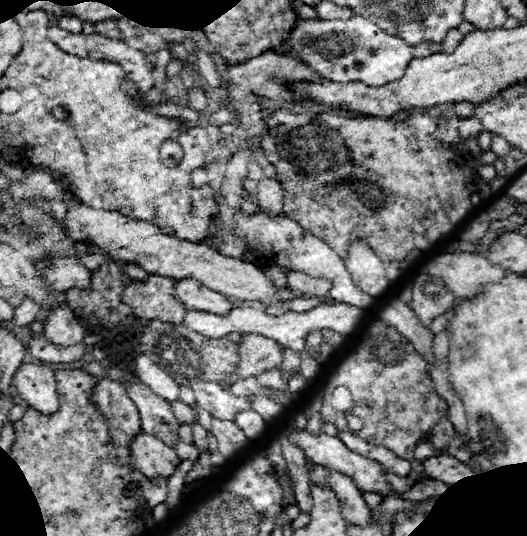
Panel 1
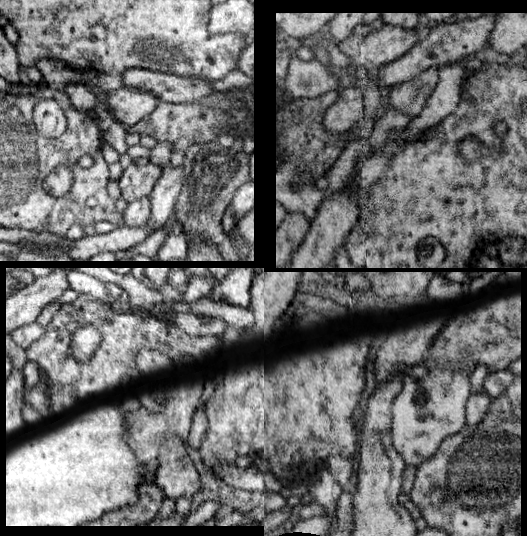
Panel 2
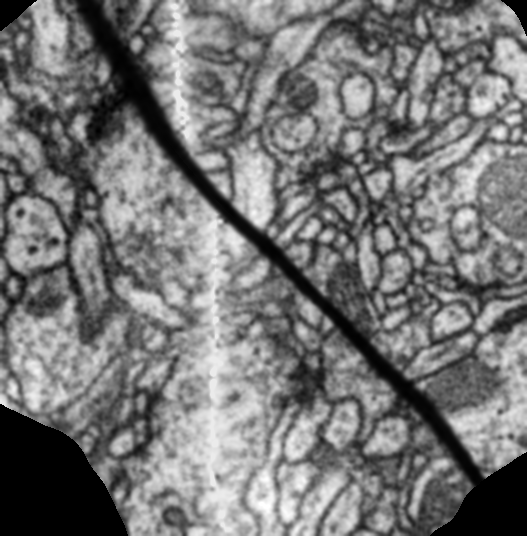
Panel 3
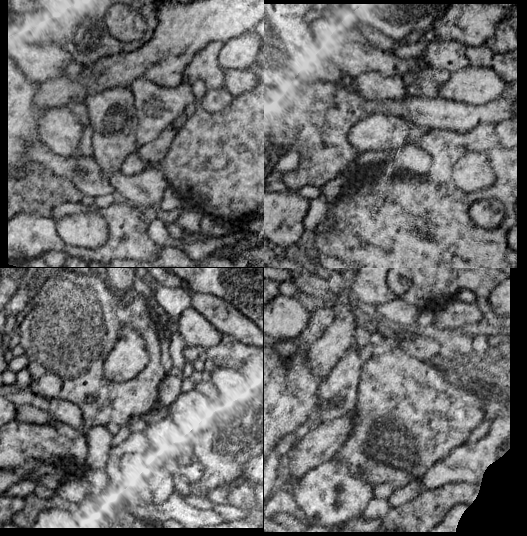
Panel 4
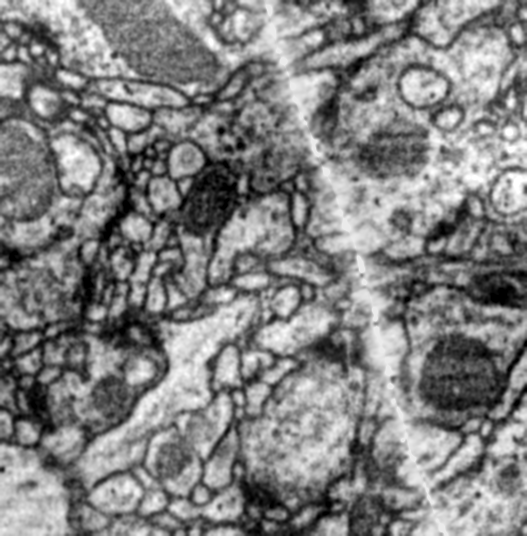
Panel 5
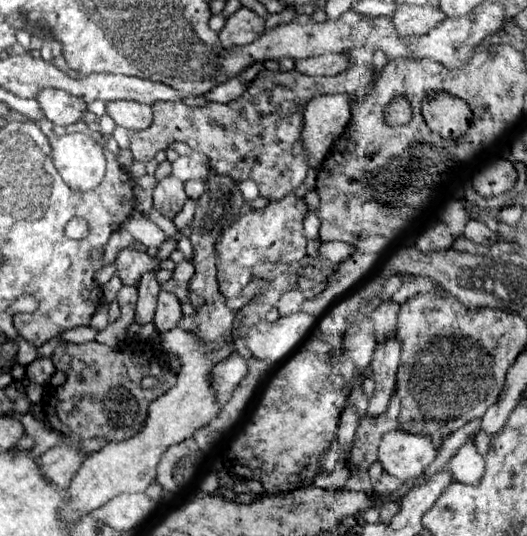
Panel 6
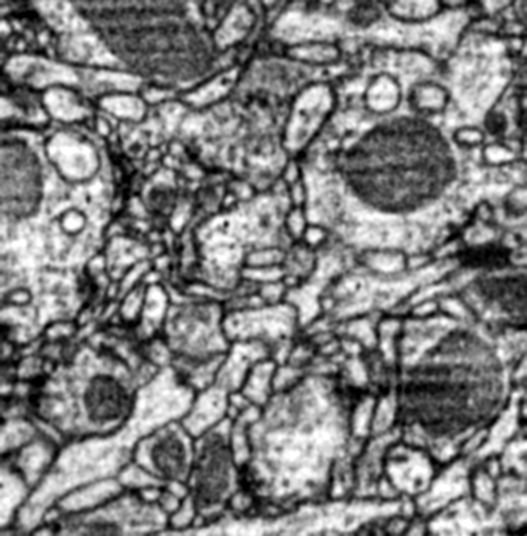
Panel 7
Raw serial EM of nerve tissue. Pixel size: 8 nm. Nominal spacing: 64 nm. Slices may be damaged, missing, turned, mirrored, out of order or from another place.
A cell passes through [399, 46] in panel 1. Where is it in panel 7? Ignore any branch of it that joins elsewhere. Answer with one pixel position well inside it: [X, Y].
[410, 471]

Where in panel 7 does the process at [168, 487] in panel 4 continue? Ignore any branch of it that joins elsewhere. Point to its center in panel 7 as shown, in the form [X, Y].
[153, 317]

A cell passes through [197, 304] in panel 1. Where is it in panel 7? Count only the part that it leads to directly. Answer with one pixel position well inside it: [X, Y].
[223, 242]

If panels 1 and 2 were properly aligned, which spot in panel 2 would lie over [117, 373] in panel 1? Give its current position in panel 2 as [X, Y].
[221, 96]

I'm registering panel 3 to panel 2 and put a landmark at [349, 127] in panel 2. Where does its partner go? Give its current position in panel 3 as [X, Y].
[329, 423]

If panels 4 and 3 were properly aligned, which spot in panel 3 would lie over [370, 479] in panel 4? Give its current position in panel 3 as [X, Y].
[27, 268]

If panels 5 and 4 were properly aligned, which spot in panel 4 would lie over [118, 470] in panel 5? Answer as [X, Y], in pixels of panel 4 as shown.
[62, 111]

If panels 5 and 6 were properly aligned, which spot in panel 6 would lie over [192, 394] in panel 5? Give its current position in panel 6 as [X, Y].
[206, 402]

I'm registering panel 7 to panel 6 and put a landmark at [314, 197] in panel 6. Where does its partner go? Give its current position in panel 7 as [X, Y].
[299, 182]

